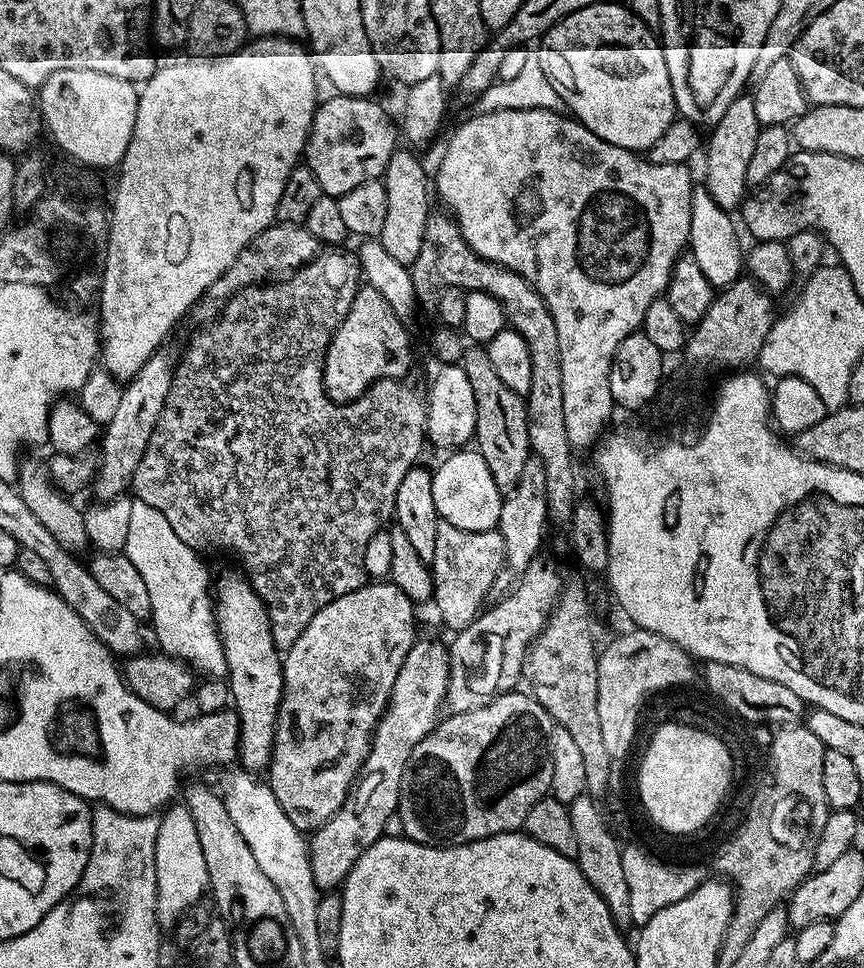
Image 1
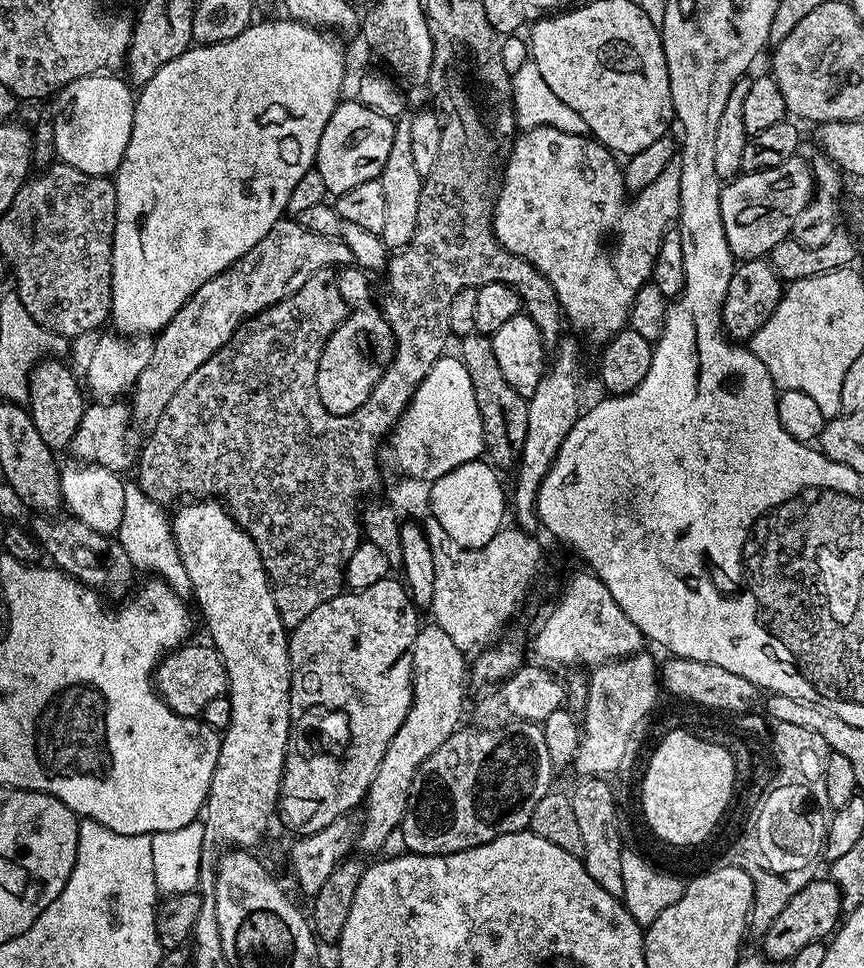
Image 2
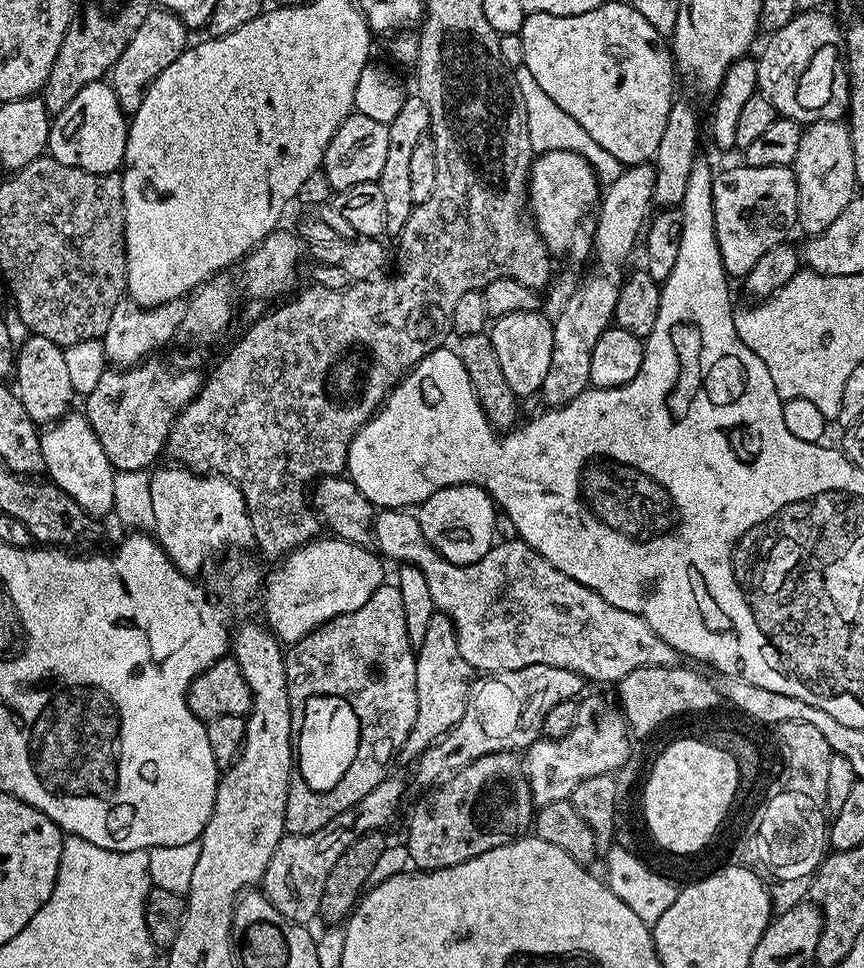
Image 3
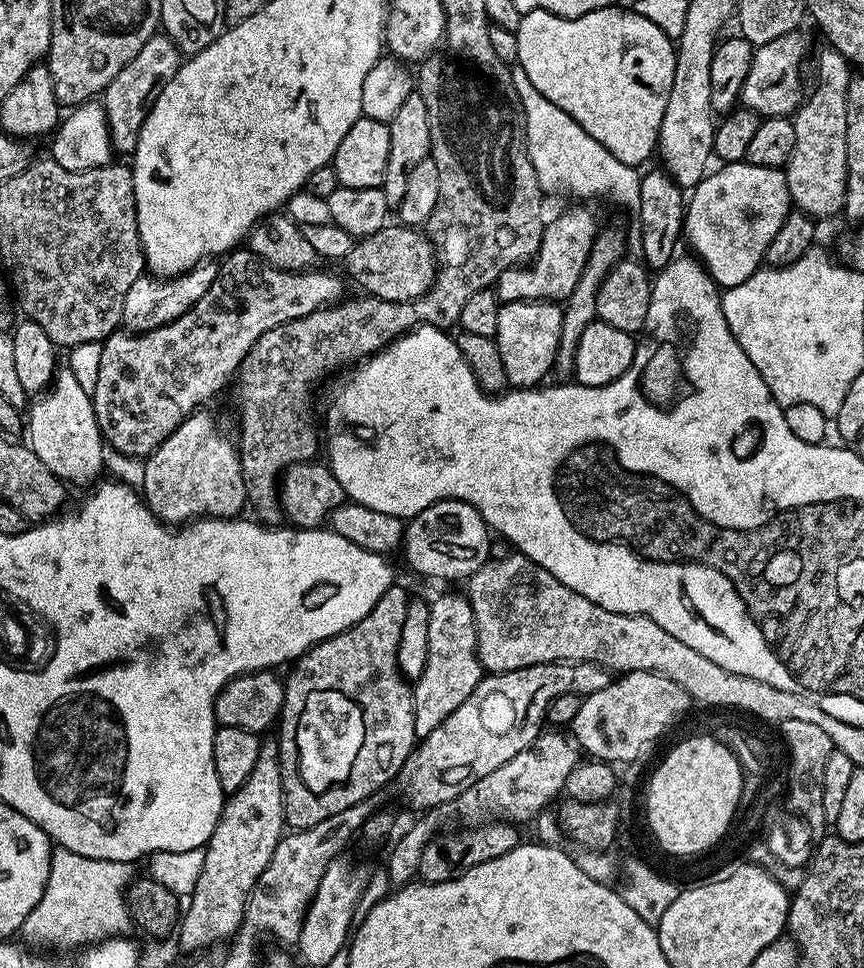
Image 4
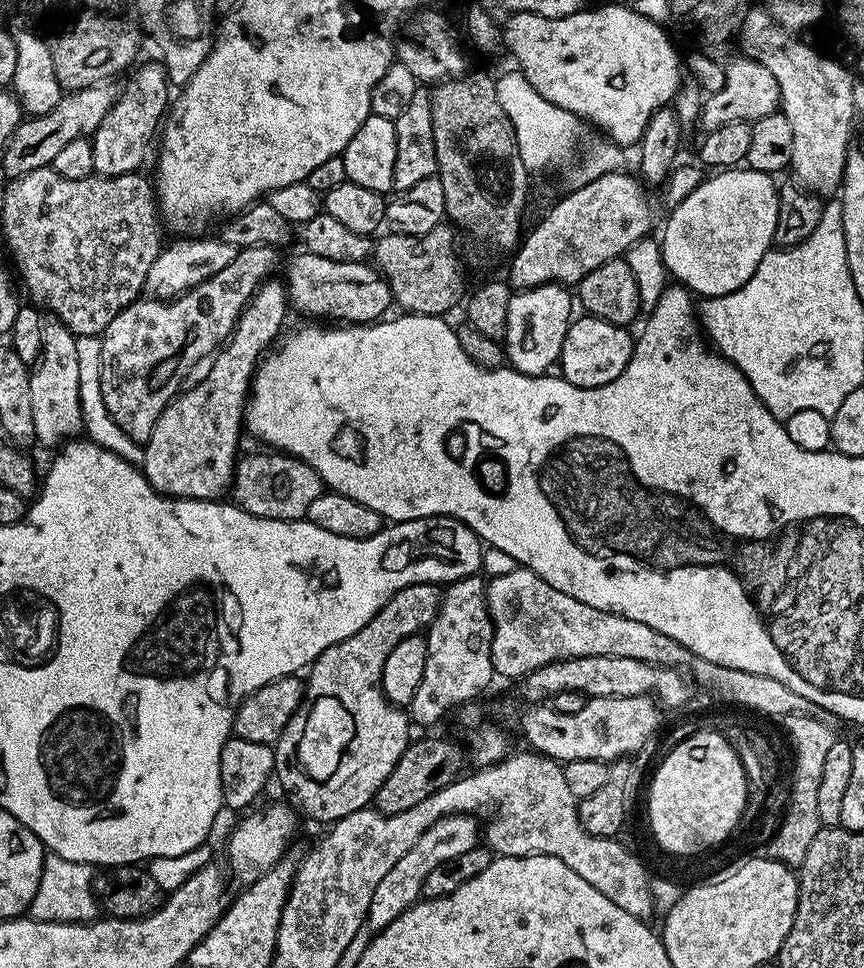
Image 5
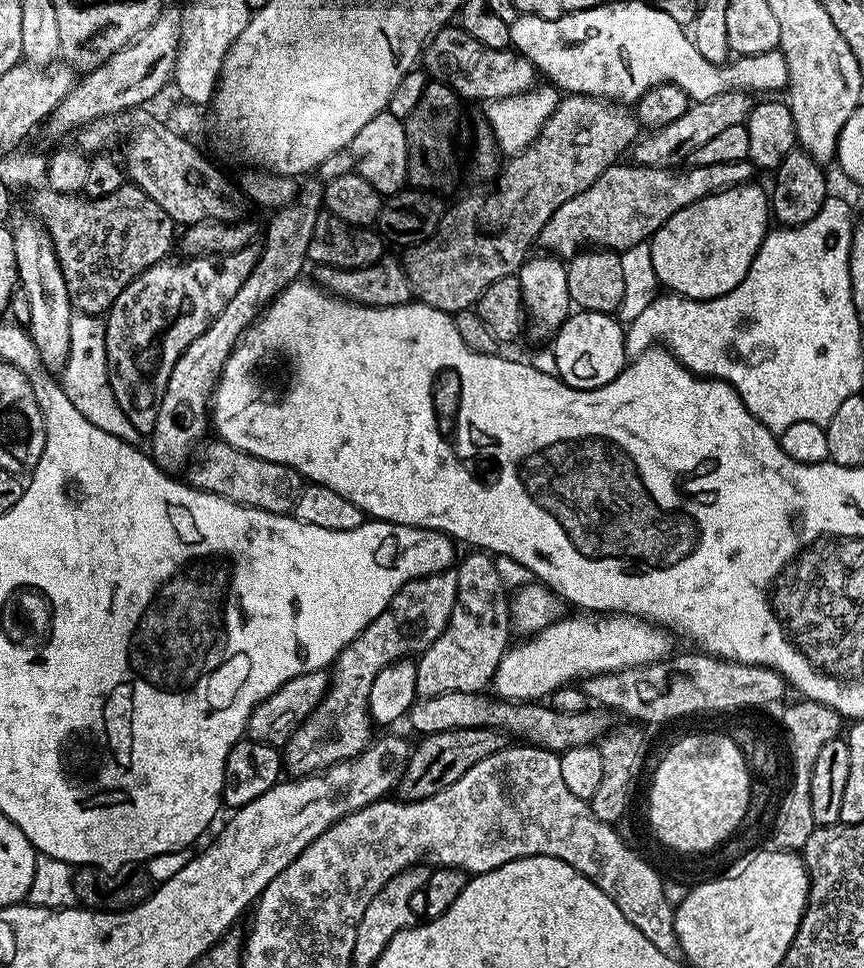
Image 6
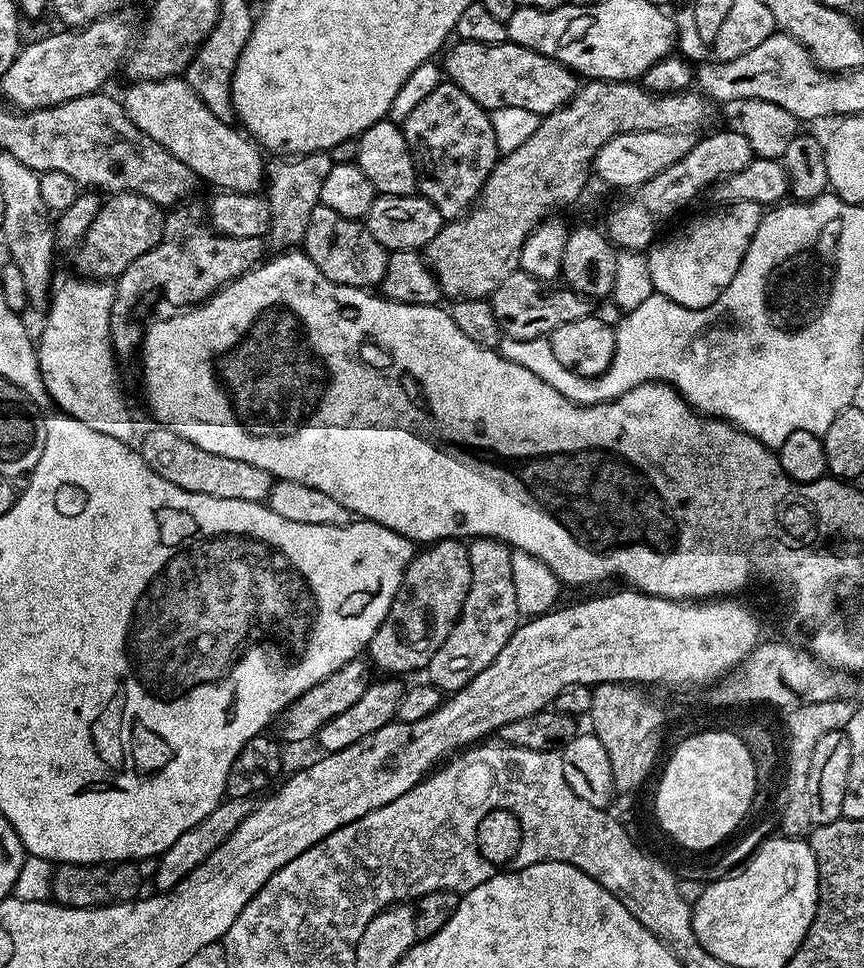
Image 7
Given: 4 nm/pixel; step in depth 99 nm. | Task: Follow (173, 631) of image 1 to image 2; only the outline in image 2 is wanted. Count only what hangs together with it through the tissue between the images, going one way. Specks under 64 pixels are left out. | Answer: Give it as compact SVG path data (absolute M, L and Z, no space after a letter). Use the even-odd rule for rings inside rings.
M129 483L125 490L125 509L118 539L126 554L130 554L130 562L136 569L144 571L145 568L152 572L148 574L169 584L181 598L191 593L190 578L186 578L186 566L182 566L178 546L172 537L169 513L161 505L154 503L140 488L139 483Z

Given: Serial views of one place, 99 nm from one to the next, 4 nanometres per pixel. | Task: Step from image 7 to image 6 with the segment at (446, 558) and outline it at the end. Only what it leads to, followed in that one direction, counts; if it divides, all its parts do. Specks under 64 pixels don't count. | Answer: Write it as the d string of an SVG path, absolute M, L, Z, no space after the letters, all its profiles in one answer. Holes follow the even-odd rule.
M455 571L435 572L429 576L423 576L417 580L411 580L402 585L398 594L394 594L388 609L366 630L354 638L343 650L340 651L340 657L335 662L330 672L330 683L328 692L322 698L322 702L316 709L308 715L294 730L292 737L282 745L282 764L285 769L288 768L293 777L311 776L314 772L323 772L332 764L337 764L343 760L348 760L364 751L374 739L374 725L372 716L368 712L368 699L370 698L370 686L374 686L374 678L378 678L378 673L387 665L396 660L415 657L421 652L425 652L431 644L446 630L450 622L450 614L454 610L454 598L458 598L458 578Z

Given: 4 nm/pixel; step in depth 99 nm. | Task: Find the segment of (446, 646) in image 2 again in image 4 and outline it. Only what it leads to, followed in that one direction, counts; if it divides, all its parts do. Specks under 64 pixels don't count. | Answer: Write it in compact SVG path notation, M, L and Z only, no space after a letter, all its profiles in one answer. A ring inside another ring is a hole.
M444 592L435 601L429 603L430 610L430 646L426 650L426 670L412 688L414 702L414 730L417 737L424 737L435 730L440 723L446 722L470 694L474 686L486 675L484 667L476 653L476 623L474 610L467 595L456 592Z

